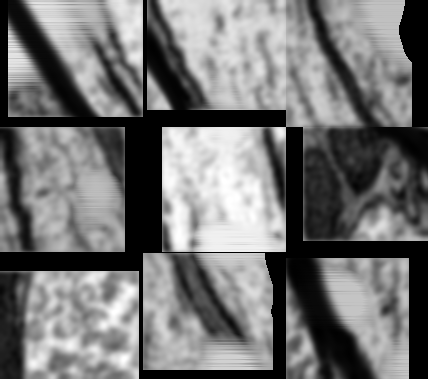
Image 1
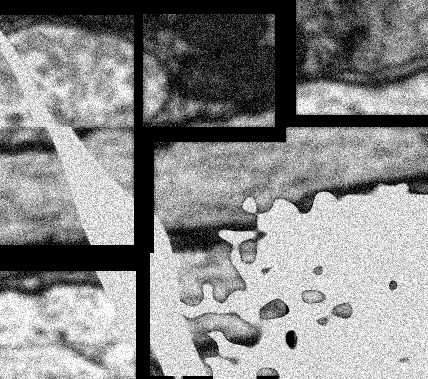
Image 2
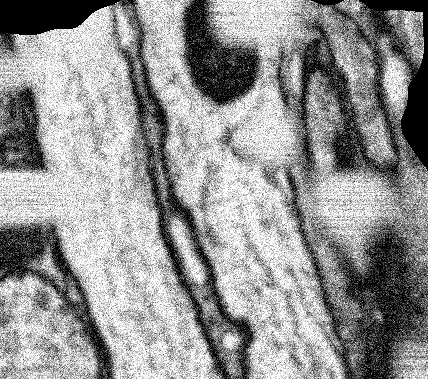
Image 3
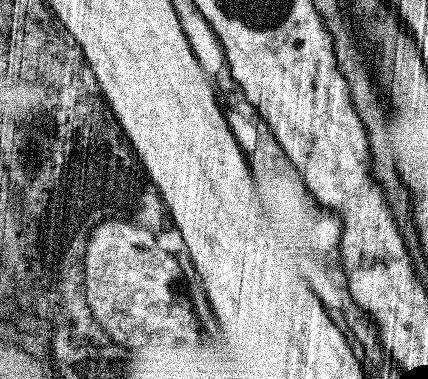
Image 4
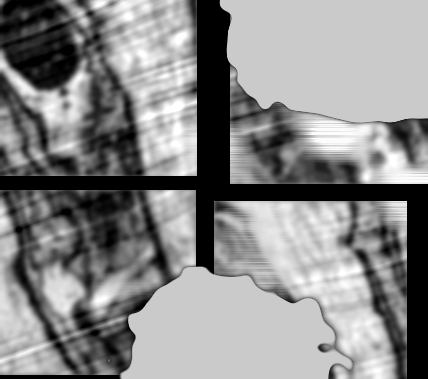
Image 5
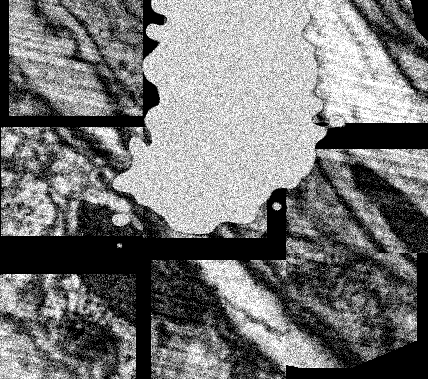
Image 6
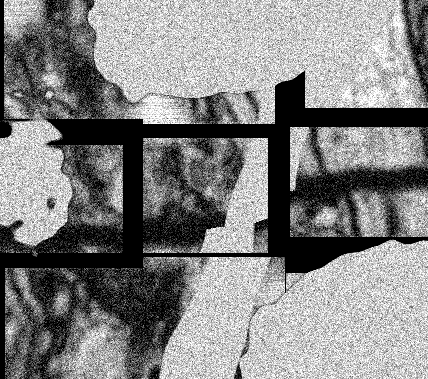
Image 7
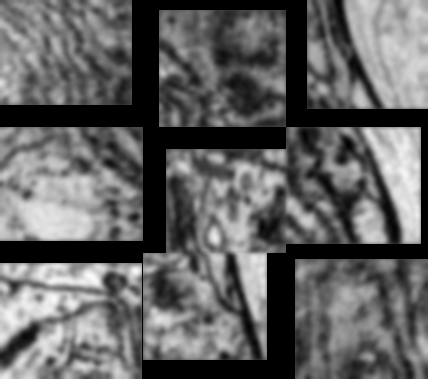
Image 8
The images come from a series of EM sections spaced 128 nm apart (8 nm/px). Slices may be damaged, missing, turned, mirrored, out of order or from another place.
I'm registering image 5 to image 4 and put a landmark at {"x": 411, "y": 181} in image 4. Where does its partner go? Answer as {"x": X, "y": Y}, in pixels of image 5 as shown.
{"x": 184, "y": 259}

